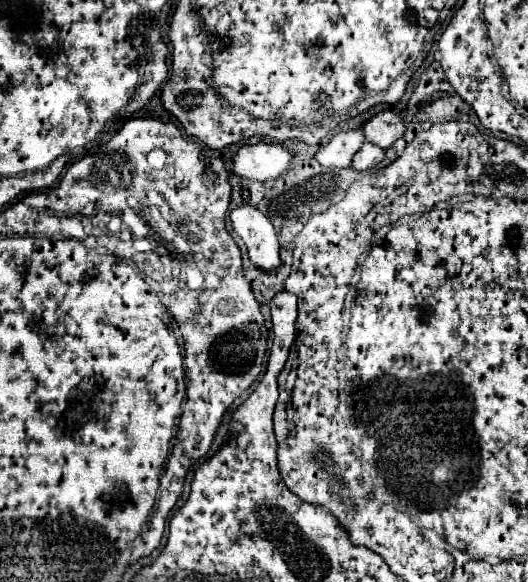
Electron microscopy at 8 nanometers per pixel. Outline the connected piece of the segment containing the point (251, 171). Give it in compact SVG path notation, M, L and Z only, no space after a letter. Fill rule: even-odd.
M258 142L252 146L242 146L236 152L236 156L232 158L234 162L232 172L242 178L268 182L280 176L282 172L286 172L290 160L292 160L292 152L288 146Z

